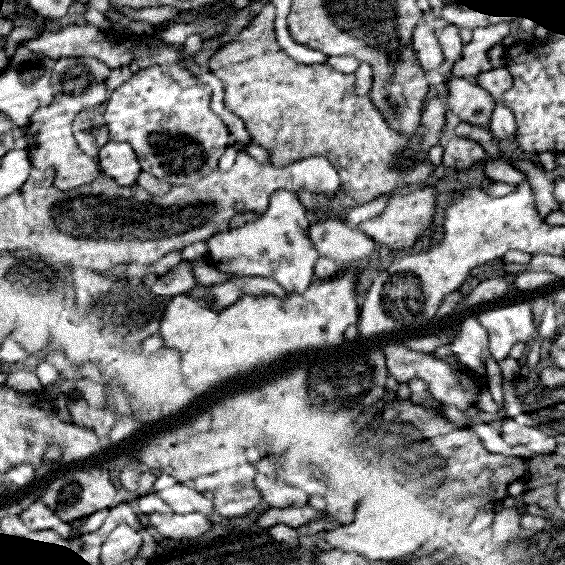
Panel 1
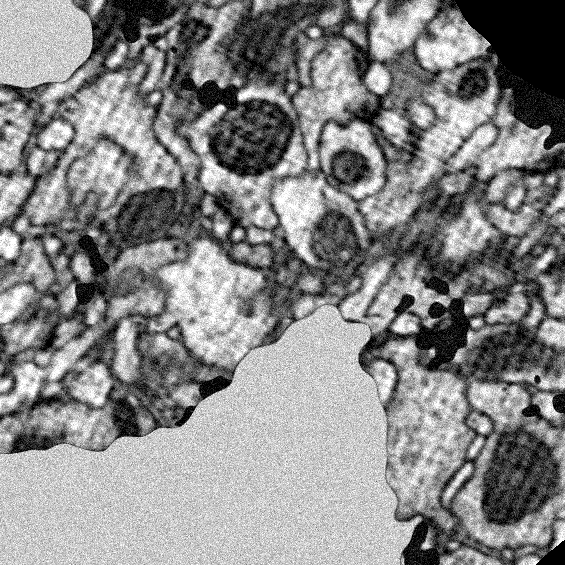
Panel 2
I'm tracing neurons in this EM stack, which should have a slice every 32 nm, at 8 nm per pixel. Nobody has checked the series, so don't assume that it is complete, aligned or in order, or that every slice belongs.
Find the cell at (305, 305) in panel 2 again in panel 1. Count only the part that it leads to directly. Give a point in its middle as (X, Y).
(325, 268)

